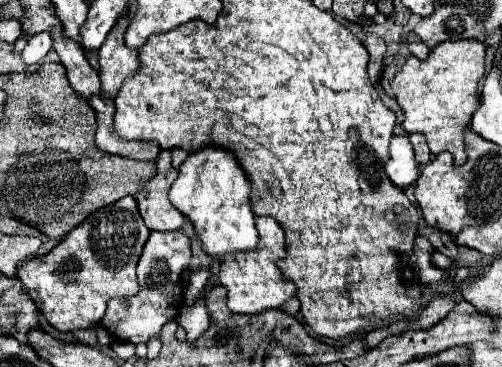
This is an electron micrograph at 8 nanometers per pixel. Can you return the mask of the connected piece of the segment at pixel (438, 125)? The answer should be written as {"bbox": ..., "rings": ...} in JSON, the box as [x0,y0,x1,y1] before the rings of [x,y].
{"bbox":[392,39,486,165],"rings":[[[476,39],[446,41],[434,47],[424,61],[410,55],[392,79],[392,91],[404,111],[402,127],[406,133],[422,133],[432,155],[448,151],[456,165],[466,161],[462,133],[468,129],[470,117],[478,109],[478,83],[484,77],[484,53],[486,45]]]}

